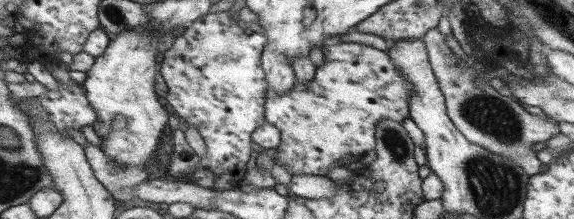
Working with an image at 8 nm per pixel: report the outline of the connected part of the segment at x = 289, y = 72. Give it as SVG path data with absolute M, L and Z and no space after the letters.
M271 46L264 47L263 51L263 65L269 85L273 91L288 94L292 87L297 87L292 62L287 56L277 53Z

